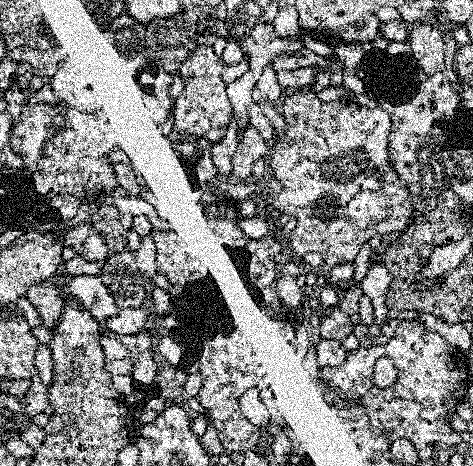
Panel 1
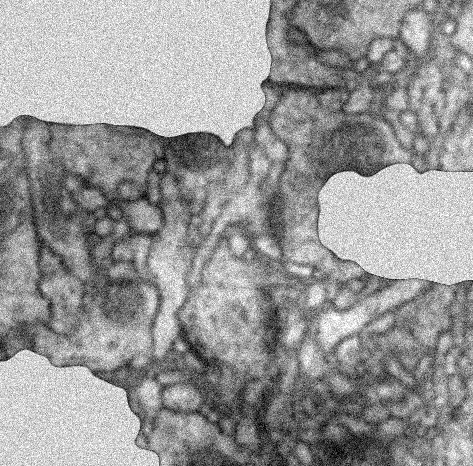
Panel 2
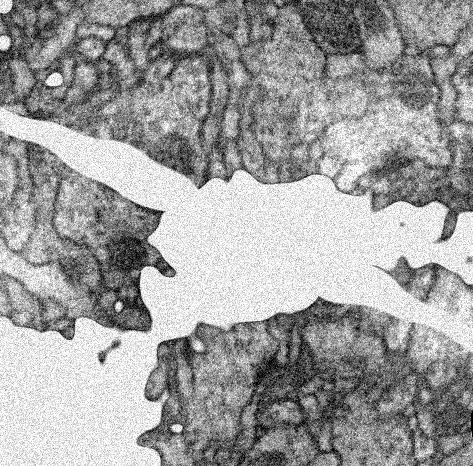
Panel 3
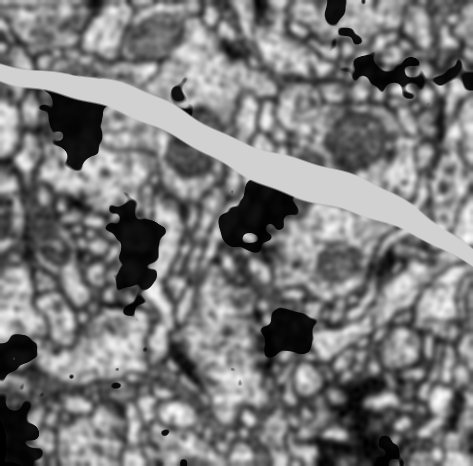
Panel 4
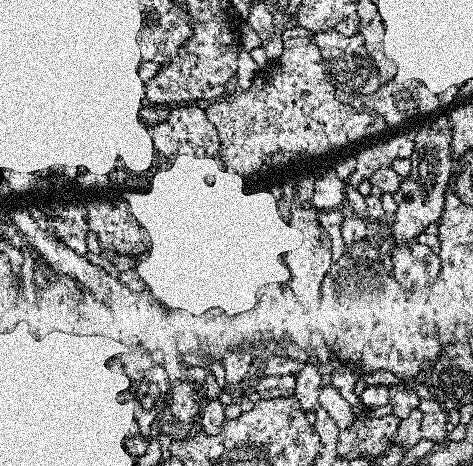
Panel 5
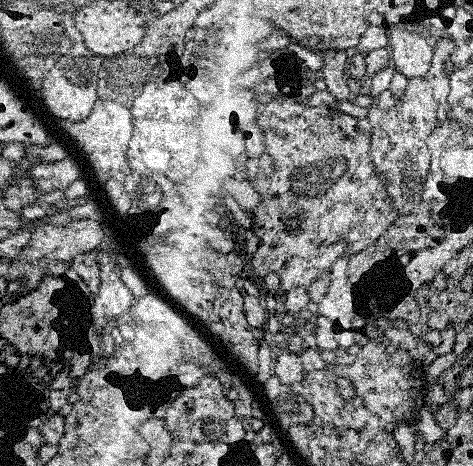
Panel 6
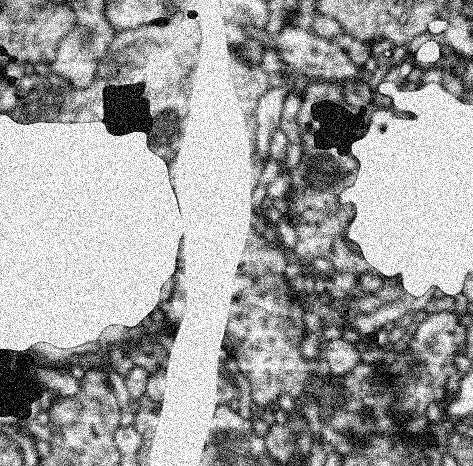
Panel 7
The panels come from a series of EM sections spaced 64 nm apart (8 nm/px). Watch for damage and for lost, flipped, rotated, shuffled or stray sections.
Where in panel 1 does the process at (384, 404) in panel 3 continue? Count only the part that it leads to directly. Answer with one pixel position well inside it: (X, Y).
(43, 361)

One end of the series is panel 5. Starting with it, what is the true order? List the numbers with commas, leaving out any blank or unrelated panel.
5, 2, 4, 7, 3, 6, 1

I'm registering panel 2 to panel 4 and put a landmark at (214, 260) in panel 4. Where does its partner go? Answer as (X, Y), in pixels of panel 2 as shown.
(223, 236)

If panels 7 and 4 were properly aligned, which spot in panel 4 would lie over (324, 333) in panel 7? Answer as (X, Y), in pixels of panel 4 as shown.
(291, 359)

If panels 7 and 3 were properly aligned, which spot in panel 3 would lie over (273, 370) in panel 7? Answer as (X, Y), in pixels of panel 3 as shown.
(217, 398)

